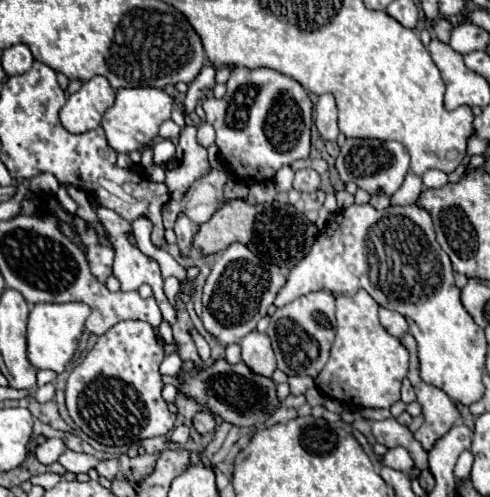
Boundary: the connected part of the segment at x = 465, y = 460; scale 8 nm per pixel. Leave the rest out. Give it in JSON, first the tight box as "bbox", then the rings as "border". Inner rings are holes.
{"bbox":[454,451,472,481],"border":[[[464,451],[458,461],[456,461],[456,467],[454,467],[454,475],[458,481],[466,481],[468,475],[470,475],[470,469],[472,469],[472,453],[470,451]]]}

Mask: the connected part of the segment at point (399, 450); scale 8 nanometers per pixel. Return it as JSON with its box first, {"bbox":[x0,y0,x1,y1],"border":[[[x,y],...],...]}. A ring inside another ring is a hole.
{"bbox":[382,447,414,473],"border":[[[392,447],[392,449],[388,449],[388,453],[384,455],[382,465],[392,467],[392,469],[398,469],[398,471],[402,471],[402,473],[408,473],[414,463],[412,463],[410,453],[408,453],[404,447]]]}

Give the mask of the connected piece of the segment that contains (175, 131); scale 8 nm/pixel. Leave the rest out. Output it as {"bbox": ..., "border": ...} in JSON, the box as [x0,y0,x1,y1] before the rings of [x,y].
{"bbox":[158,119,180,139],"border":[[[168,119],[168,121],[164,121],[162,125],[160,125],[160,133],[158,133],[162,139],[176,139],[178,135],[180,135],[180,127],[172,121],[172,119]]]}

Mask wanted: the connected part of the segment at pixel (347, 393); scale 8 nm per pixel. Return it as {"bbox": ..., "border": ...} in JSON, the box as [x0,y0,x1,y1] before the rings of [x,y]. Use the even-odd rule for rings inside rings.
{"bbox":[314,289,408,407],"border":[[[360,289],[356,295],[336,297],[336,339],[330,349],[330,359],[320,375],[314,379],[316,387],[326,395],[342,403],[358,407],[390,407],[400,399],[400,385],[408,371],[406,347],[378,321],[378,303]]]}

